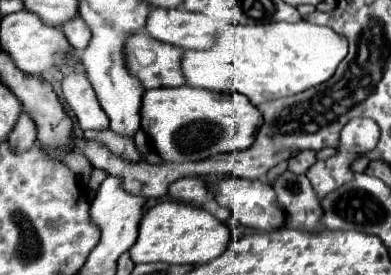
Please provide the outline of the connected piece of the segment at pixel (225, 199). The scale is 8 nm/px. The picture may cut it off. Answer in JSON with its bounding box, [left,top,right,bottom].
[210,176,284,232]

